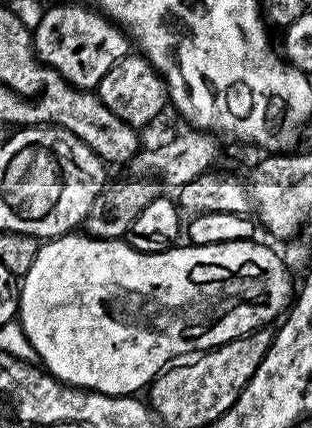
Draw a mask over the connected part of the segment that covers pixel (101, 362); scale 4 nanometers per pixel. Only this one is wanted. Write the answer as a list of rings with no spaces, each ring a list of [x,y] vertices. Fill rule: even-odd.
[[[85,233],[59,235],[56,239],[45,240],[39,246],[36,261],[32,261],[32,269],[28,269],[28,273],[21,276],[16,319],[22,324],[22,332],[28,337],[34,355],[42,358],[41,366],[60,382],[67,383],[69,387],[85,387],[87,391],[99,391],[105,395],[134,395],[141,387],[142,390],[149,388],[154,378],[162,374],[171,366],[172,361],[179,357],[190,357],[195,353],[210,351],[214,347],[240,338],[241,335],[249,335],[252,331],[265,328],[270,322],[273,324],[291,306],[292,296],[296,291],[295,284],[294,287],[290,284],[291,272],[277,250],[274,252],[272,248],[256,242],[251,238],[220,244],[185,245],[186,247],[175,245],[160,253],[140,253],[132,249],[125,238],[94,239]]]

